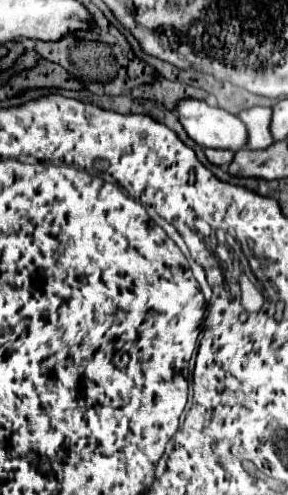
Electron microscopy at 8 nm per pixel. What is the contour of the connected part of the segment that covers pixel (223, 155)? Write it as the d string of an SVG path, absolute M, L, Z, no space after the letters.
M203 149L203 151L205 151L205 157L209 159L209 163L213 163L213 165L229 165L235 155L229 149Z

